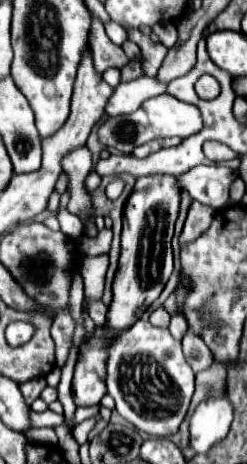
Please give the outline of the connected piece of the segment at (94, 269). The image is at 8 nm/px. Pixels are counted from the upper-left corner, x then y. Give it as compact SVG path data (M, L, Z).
M109 255L85 257L81 261L81 275L83 275L83 281L85 281L85 299L83 299L83 303L103 297L107 267L109 267Z

